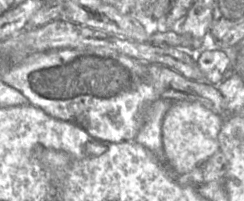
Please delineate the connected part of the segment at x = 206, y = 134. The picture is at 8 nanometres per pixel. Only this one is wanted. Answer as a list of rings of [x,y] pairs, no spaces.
[[[174,101],[162,124],[163,148],[171,168],[177,174],[186,174],[204,163],[220,150],[219,133],[223,125],[220,114],[199,102]]]

